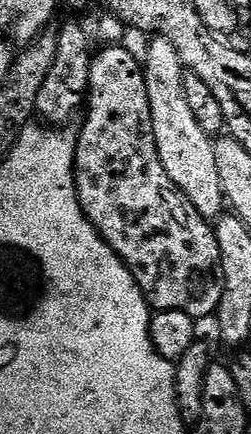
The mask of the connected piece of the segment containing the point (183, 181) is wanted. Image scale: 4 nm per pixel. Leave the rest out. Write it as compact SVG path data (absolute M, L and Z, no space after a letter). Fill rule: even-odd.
M160 35L154 36L150 41L153 42L150 43L145 57L143 53L143 68L147 83L147 99L151 103L151 123L155 131L155 143L159 151L159 159L163 163L163 171L167 171L167 175L173 180L175 187L179 187L179 191L183 191L183 195L187 195L187 199L191 199L191 203L203 216L207 219L216 219L222 216L227 200L224 189L220 185L218 164L215 163L214 138L206 134L202 127L199 127L199 120L196 119L195 114L187 105L187 98L184 94L187 70L181 64L181 57L177 54L177 48Z

